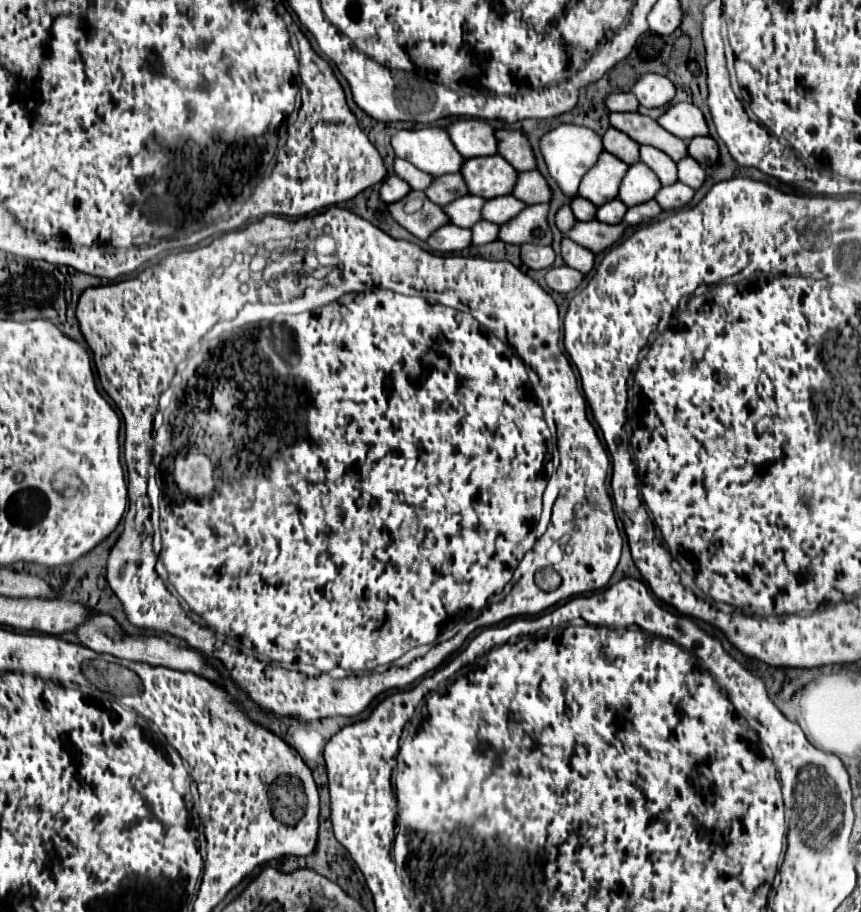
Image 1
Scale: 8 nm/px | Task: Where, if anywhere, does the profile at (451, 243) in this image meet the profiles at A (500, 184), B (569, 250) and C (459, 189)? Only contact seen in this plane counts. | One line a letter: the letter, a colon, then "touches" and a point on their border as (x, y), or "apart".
A: apart
B: apart
C: apart

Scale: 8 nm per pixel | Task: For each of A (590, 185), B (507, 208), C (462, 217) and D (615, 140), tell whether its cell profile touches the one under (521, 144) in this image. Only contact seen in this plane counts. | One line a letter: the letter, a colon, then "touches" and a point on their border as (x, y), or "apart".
A: apart
B: apart
C: apart
D: apart

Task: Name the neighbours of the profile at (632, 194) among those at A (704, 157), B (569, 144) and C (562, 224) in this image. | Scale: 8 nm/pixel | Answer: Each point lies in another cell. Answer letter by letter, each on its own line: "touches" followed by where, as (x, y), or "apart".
A: apart
B: apart
C: apart

